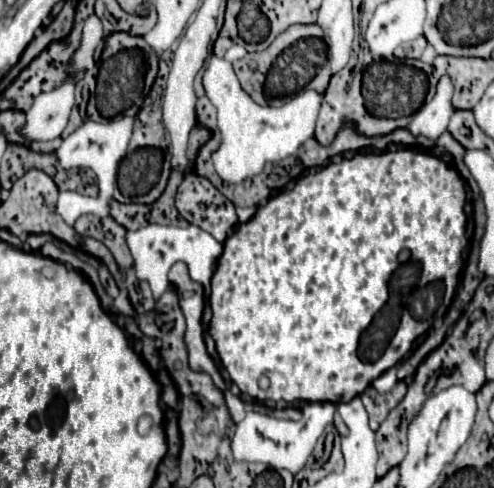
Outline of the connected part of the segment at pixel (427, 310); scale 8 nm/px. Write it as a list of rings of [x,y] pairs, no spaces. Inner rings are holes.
[[[396,149],[396,151],[386,151],[386,153],[380,153],[380,155],[360,155],[360,153],[358,153],[358,155],[354,155],[352,159],[344,159],[344,161],[340,161],[340,163],[330,163],[330,165],[322,167],[318,173],[308,173],[308,175],[300,177],[300,179],[296,181],[294,189],[282,191],[278,197],[270,199],[264,207],[260,207],[260,209],[256,211],[256,215],[254,215],[250,221],[238,225],[236,231],[224,241],[224,253],[222,253],[222,257],[218,259],[218,267],[216,267],[216,273],[214,273],[214,277],[212,277],[212,293],[210,293],[212,319],[210,319],[210,325],[208,325],[208,333],[210,333],[210,337],[212,337],[214,343],[216,343],[216,351],[218,351],[218,355],[220,355],[220,361],[222,361],[222,365],[224,365],[224,369],[226,369],[230,381],[238,385],[240,393],[250,395],[252,399],[258,399],[258,401],[286,401],[288,405],[294,405],[296,401],[330,401],[330,403],[338,403],[338,401],[350,401],[350,399],[354,399],[356,395],[360,395],[376,377],[380,377],[384,371],[388,371],[390,367],[394,367],[394,365],[410,351],[410,347],[412,347],[412,341],[408,339],[408,337],[414,337],[412,333],[408,335],[408,333],[400,331],[400,327],[398,327],[398,339],[396,339],[396,325],[376,325],[376,323],[374,323],[376,315],[384,309],[386,303],[388,303],[388,307],[386,307],[386,311],[388,311],[388,321],[406,323],[406,327],[408,327],[408,323],[418,325],[418,323],[428,321],[428,329],[430,329],[430,327],[434,325],[436,316],[443,317],[446,311],[448,311],[448,305],[452,303],[454,293],[456,293],[454,287],[456,287],[456,283],[458,283],[458,275],[461,275],[464,267],[462,251],[464,251],[464,247],[466,247],[466,243],[468,243],[468,241],[466,241],[464,203],[466,203],[466,191],[464,191],[464,181],[462,181],[462,177],[460,177],[452,167],[448,167],[444,161],[440,161],[438,157],[434,157],[434,155],[430,155],[430,153],[424,153],[424,151],[420,151],[420,149]],[[412,259],[422,265],[422,279],[420,279],[420,265],[414,263]]]

